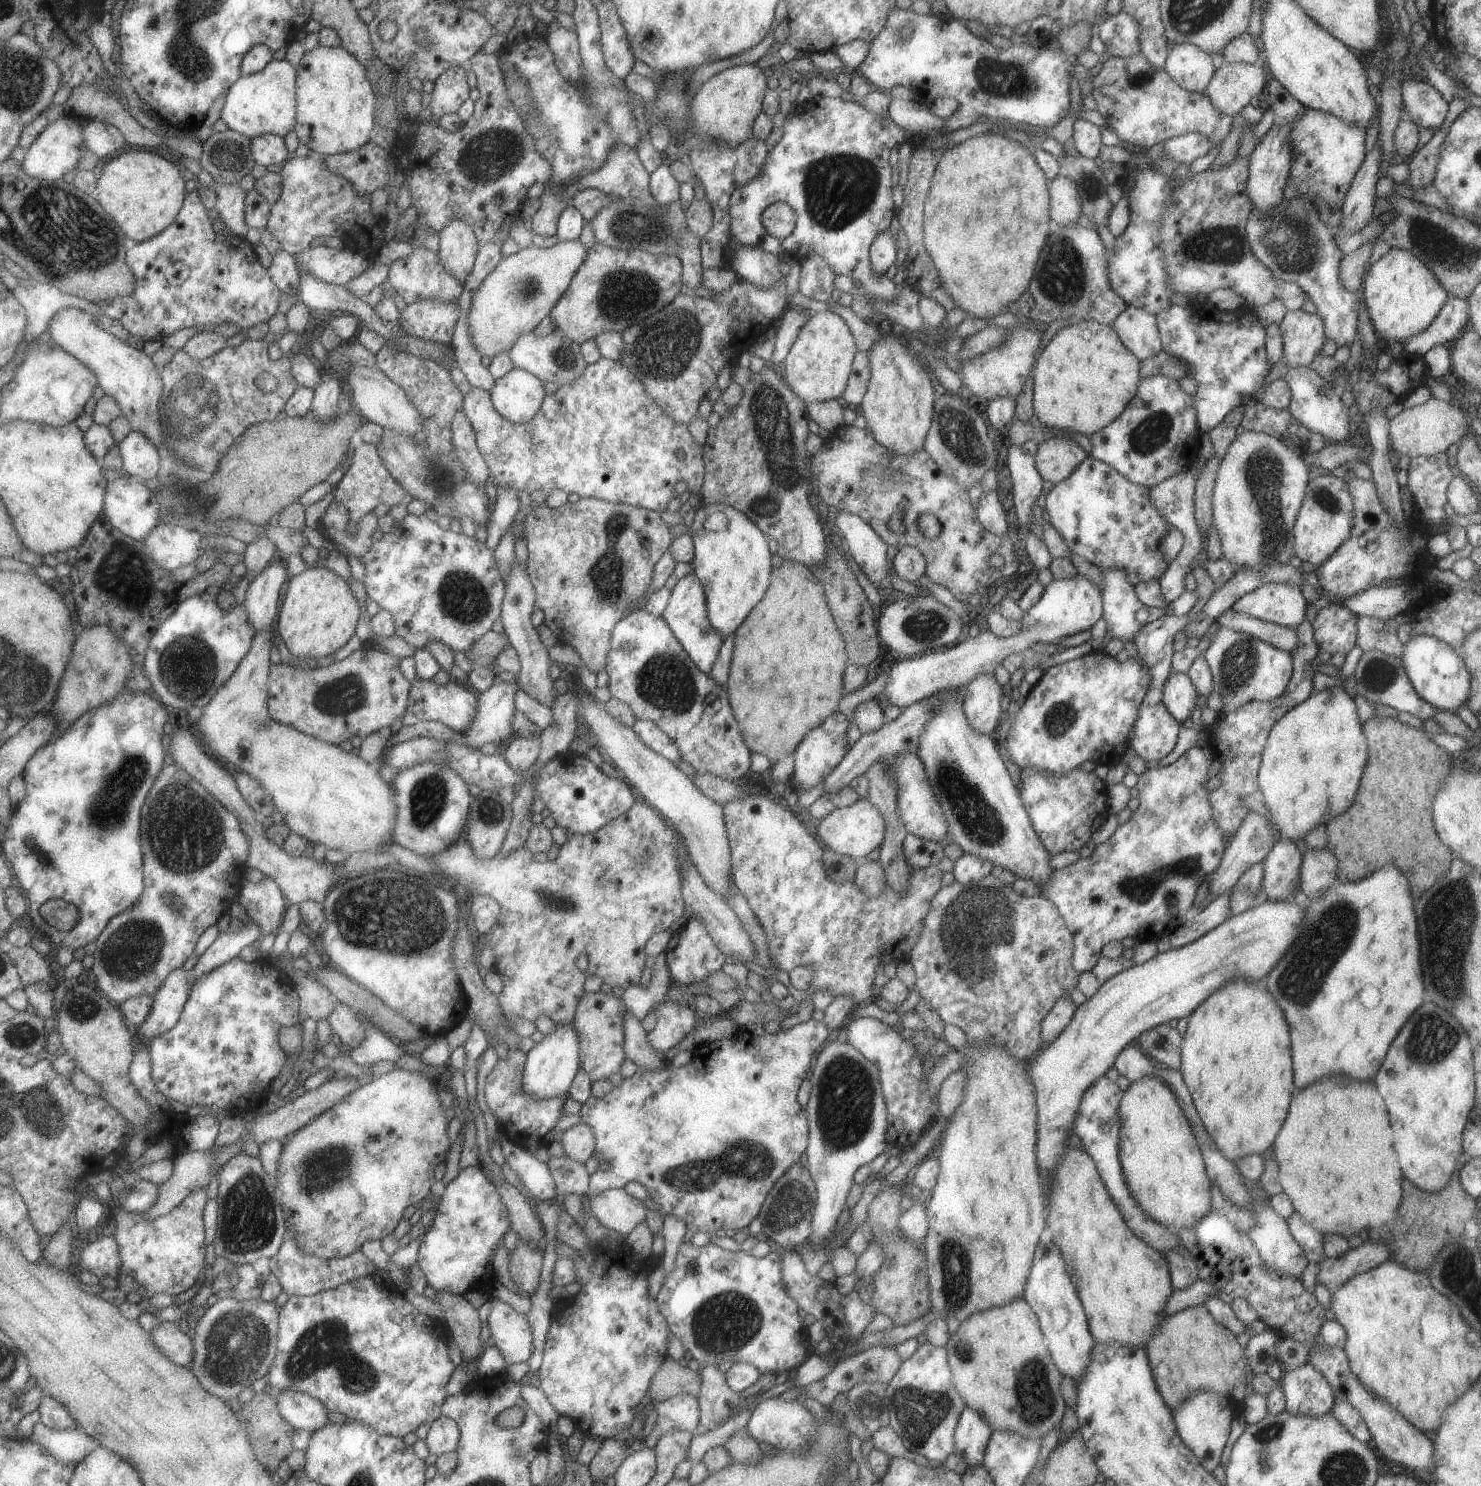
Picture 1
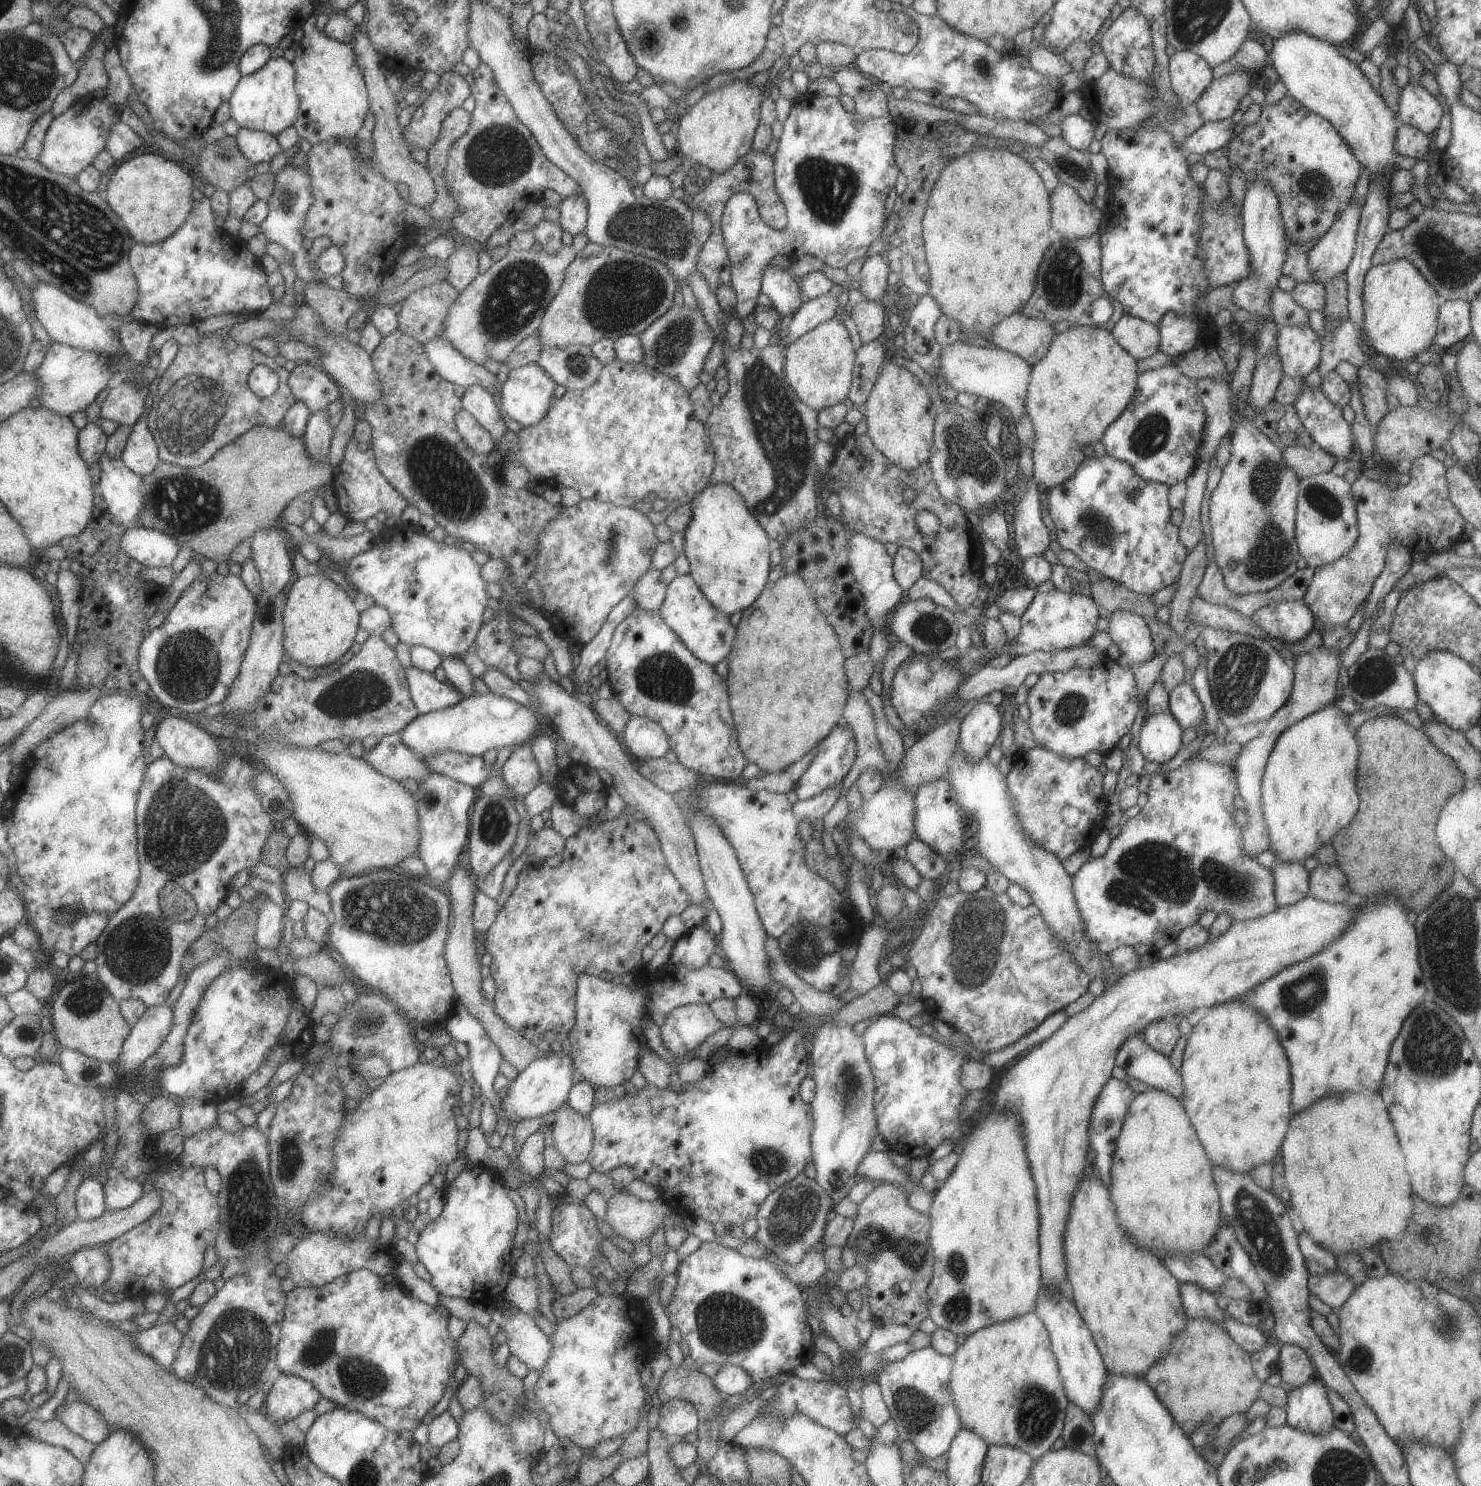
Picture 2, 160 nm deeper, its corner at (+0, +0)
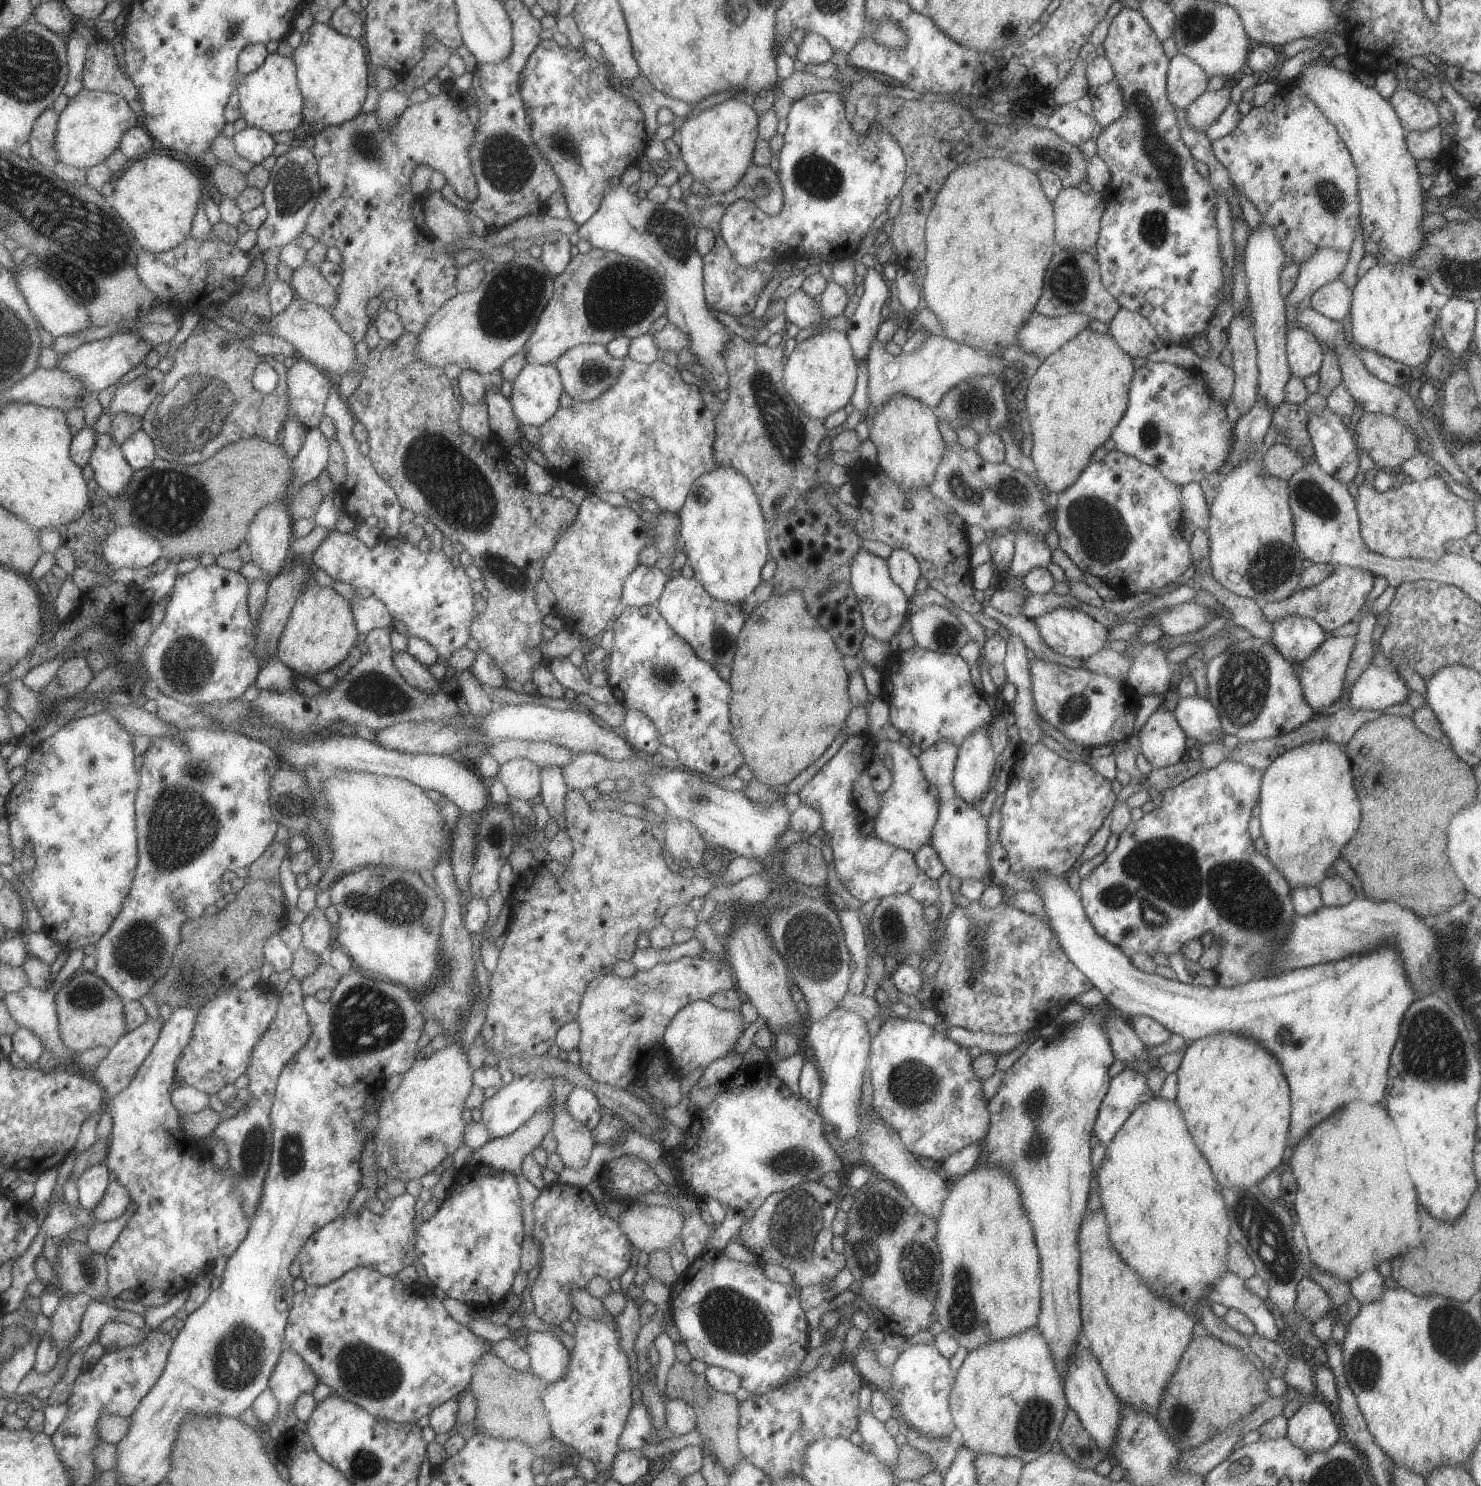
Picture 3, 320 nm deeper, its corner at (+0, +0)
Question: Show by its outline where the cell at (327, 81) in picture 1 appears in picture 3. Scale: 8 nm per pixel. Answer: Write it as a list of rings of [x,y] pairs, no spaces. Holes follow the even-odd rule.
[[[331,22],[316,23],[303,33],[301,41],[293,52],[293,59],[298,66],[298,79],[302,88],[303,96],[306,98],[304,110],[303,134],[312,134],[322,131],[330,126],[341,126],[344,122],[353,121],[363,110],[363,102],[367,100],[369,92],[371,62],[369,50],[364,40],[357,40],[349,35],[339,32]]]

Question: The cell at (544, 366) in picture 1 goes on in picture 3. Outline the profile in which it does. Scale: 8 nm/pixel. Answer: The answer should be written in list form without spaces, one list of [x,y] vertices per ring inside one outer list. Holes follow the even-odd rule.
[[[591,343],[588,345],[577,345],[566,350],[553,366],[559,373],[559,378],[564,391],[574,401],[592,401],[600,394],[603,394],[611,383],[614,383],[621,372],[624,360],[613,358],[601,343]]]

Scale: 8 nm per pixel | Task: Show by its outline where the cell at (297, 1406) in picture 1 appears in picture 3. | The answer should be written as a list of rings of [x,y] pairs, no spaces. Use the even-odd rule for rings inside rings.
[[[292,1348],[283,1349],[282,1356],[270,1378],[270,1389],[280,1402],[278,1419],[270,1426],[273,1440],[283,1433],[283,1424],[289,1410],[295,1412],[296,1400],[317,1386],[314,1368]]]

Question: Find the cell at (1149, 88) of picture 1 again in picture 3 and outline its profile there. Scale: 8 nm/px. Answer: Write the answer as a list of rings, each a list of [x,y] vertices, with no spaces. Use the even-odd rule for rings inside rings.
[[[1114,80],[1097,86],[1088,95],[1093,105],[1092,117],[1100,127],[1110,125],[1123,112],[1123,97]]]

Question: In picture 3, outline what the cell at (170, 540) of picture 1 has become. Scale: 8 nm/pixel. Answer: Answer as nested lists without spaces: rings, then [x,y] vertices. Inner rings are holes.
[[[133,526],[114,530],[105,539],[102,549],[103,558],[116,571],[145,569],[163,556],[162,542]]]

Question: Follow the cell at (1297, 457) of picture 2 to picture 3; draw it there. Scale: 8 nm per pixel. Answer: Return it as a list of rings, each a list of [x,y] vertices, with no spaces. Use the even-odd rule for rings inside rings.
[[[1279,443],[1265,448],[1262,452],[1262,469],[1272,477],[1287,481],[1296,470],[1307,463],[1288,446]]]

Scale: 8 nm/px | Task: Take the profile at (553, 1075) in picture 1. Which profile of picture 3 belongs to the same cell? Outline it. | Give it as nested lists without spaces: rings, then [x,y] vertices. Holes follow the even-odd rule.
[[[535,1071],[523,1075],[520,1080],[513,1080],[507,1086],[497,1089],[493,1096],[482,1102],[480,1122],[485,1126],[490,1139],[511,1134],[533,1113],[541,1110],[553,1099],[551,1079],[544,1072]]]

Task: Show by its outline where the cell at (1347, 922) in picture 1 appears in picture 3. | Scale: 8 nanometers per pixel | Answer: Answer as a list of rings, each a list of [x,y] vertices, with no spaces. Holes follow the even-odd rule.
[[[1066,874],[1063,876],[1040,875],[1035,881],[1031,882],[1035,883],[1039,888],[1038,893],[1044,904],[1046,923],[1050,930],[1054,932],[1058,943],[1065,951],[1067,958],[1085,977],[1088,978],[1089,981],[1091,981],[1092,986],[1099,990],[1104,996],[1107,1007],[1111,1008],[1112,1011],[1119,1011],[1125,1018],[1127,1016],[1139,1016],[1139,1014],[1148,1016],[1155,1020],[1155,1022],[1158,1022],[1161,1026],[1164,1026],[1169,1032],[1182,1036],[1187,1043],[1217,1033],[1235,1033],[1236,1035],[1241,1035],[1258,1042],[1267,1052],[1271,1053],[1271,1056],[1275,1057],[1283,1076],[1285,1076],[1285,1080],[1287,1080],[1291,1102],[1289,1136],[1291,1136],[1293,1144],[1297,1144],[1297,1142],[1307,1134],[1307,1130],[1311,1130],[1311,1126],[1319,1124],[1319,1122],[1325,1120],[1333,1110],[1337,1110],[1338,1108],[1349,1104],[1351,1100],[1363,1100],[1363,1102],[1367,1102],[1367,1104],[1375,1104],[1375,1102],[1379,1102],[1379,1100],[1383,1098],[1383,1090],[1385,1090],[1385,1082],[1387,1082],[1389,1054],[1391,1054],[1391,1048],[1393,1048],[1393,1044],[1395,1044],[1395,1040],[1397,1040],[1401,1018],[1403,1018],[1407,1006],[1413,1002],[1413,996],[1415,996],[1411,987],[1407,984],[1405,971],[1402,969],[1402,965],[1391,946],[1381,946],[1377,951],[1371,951],[1364,955],[1353,955],[1335,962],[1313,965],[1310,967],[1299,967],[1298,969],[1289,970],[1274,977],[1253,979],[1252,981],[1238,984],[1234,987],[1222,987],[1219,984],[1213,985],[1212,987],[1190,985],[1189,983],[1181,983],[1180,981],[1177,981],[1176,978],[1166,979],[1156,973],[1143,972],[1136,966],[1133,966],[1129,957],[1126,957],[1119,948],[1108,943],[1093,930],[1089,919],[1085,916],[1085,911],[1078,892],[1075,892],[1068,885],[1067,881],[1065,882],[1065,877],[1065,880],[1067,880]]]

